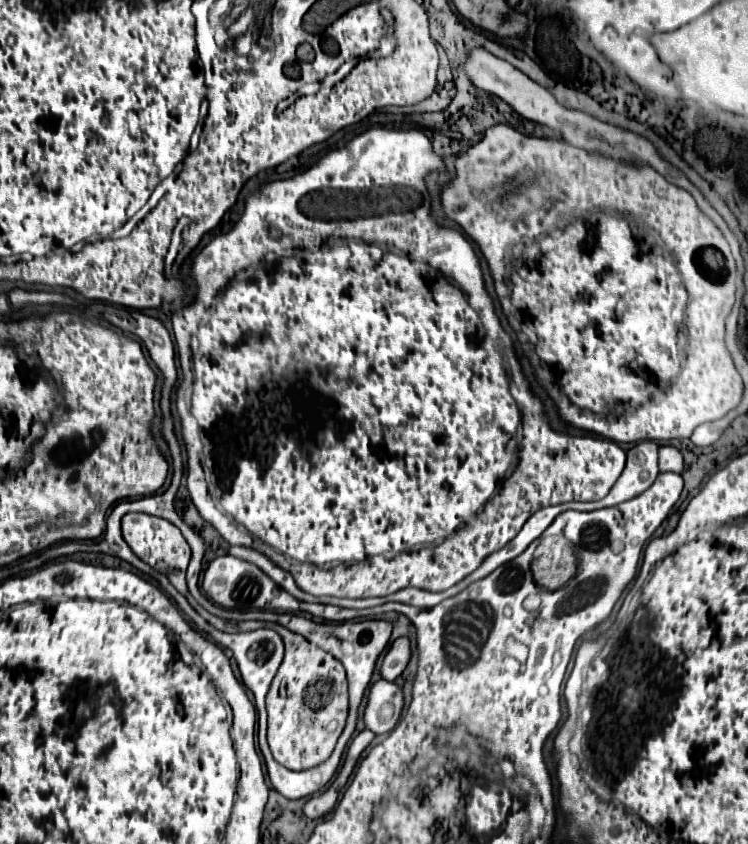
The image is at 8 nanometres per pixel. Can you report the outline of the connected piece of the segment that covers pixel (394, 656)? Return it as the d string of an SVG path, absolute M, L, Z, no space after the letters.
M397 638L389 652L385 654L383 658L383 664L381 664L381 678L387 680L387 682L393 682L407 666L411 658L411 648L409 648L409 640L407 638Z

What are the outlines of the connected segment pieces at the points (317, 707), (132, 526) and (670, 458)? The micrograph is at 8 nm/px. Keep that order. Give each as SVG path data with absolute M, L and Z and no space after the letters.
M247 622L247 630L271 628L285 642L285 660L267 694L269 730L267 740L273 758L289 770L313 768L333 752L347 718L347 680L343 666L303 636L275 622Z
M125 514L123 520L121 520L121 528L123 528L123 540L129 544L129 548L145 562L149 564L151 568L155 568L157 572L165 574L169 578L169 582L189 600L189 604L211 624L215 626L217 630L223 630L225 628L225 620L209 614L205 608L201 608L193 596L189 594L187 590L187 582L185 582L185 570L187 570L187 564L189 564L189 558L191 558L191 548L189 544L185 542L183 534L179 532L177 526L173 526L171 522L159 518L159 516L151 516L151 514Z
M675 446L659 448L659 470L661 472L681 472L683 470L683 456Z

